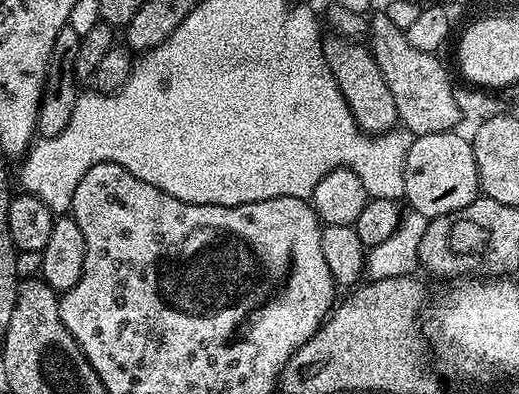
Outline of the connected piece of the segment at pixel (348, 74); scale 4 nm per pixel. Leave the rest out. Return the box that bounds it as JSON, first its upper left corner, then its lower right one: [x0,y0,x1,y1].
[323,37,399,133]

